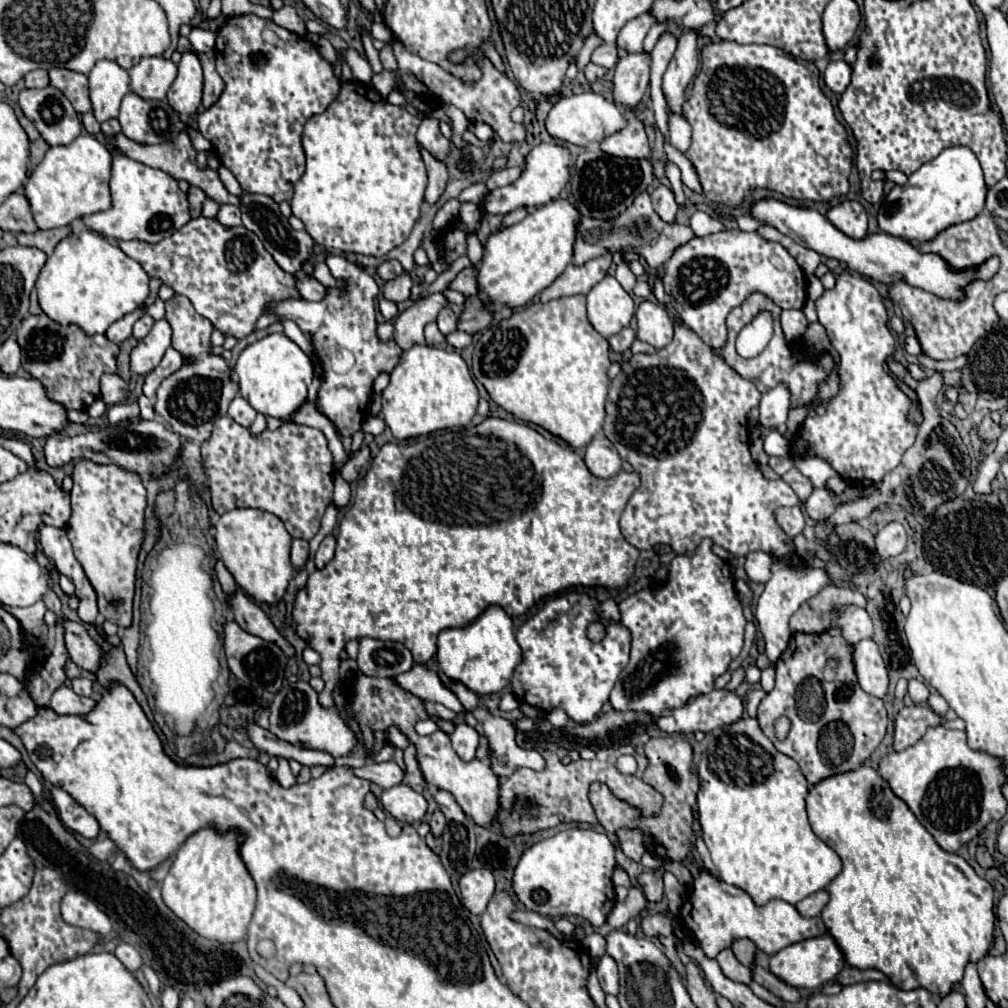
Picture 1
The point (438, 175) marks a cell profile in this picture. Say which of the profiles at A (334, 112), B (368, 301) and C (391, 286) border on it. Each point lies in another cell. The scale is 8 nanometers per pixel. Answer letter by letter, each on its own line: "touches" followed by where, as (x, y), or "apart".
A: touches (425, 171)
B: apart
C: apart

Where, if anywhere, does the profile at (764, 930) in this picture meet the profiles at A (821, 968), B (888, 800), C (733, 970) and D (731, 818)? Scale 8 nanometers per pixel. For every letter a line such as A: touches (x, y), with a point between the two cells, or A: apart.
A: touches (798, 942)
B: touches (824, 924)
C: touches (721, 950)
D: touches (752, 898)

